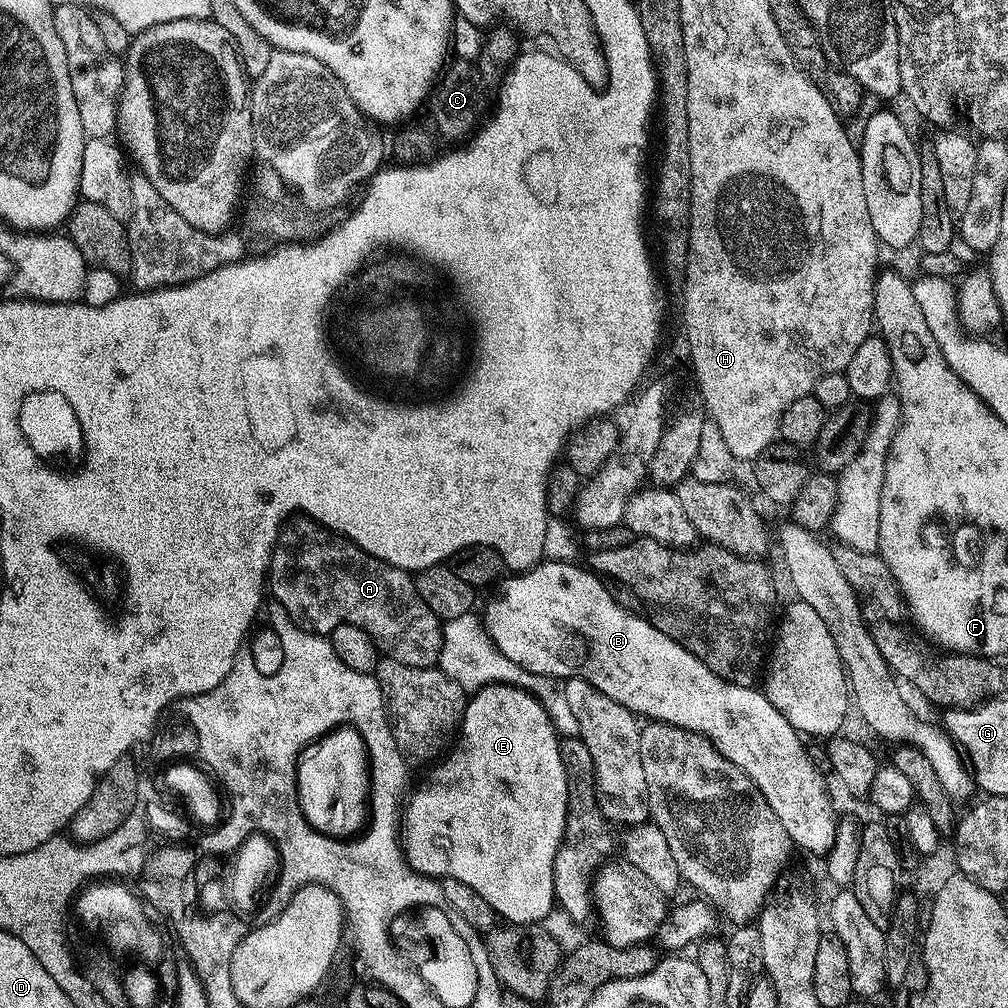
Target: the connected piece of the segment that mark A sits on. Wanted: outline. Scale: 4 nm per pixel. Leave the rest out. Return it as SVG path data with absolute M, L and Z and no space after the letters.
M308 536L300 545L297 546L294 541L285 539L280 547L277 547L272 553L272 567L270 569L270 596L275 603L282 606L282 610L286 610L286 614L292 621L298 625L303 632L315 632L318 636L325 638L331 637L332 631L335 630L339 624L349 624L350 626L358 626L362 630L366 630L366 634L370 634L370 638L376 643L377 650L383 654L387 659L394 662L402 662L406 666L414 666L415 668L431 668L439 665L440 651L442 650L442 634L444 629L442 622L434 614L434 610L430 610L430 606L426 606L426 602L422 602L422 598L416 589L415 579L409 573L401 570L401 568L394 568L389 564L384 564L381 560L376 560L372 556L357 548L355 544L347 542L336 542L340 544L331 544L327 540L329 537L324 536Z

